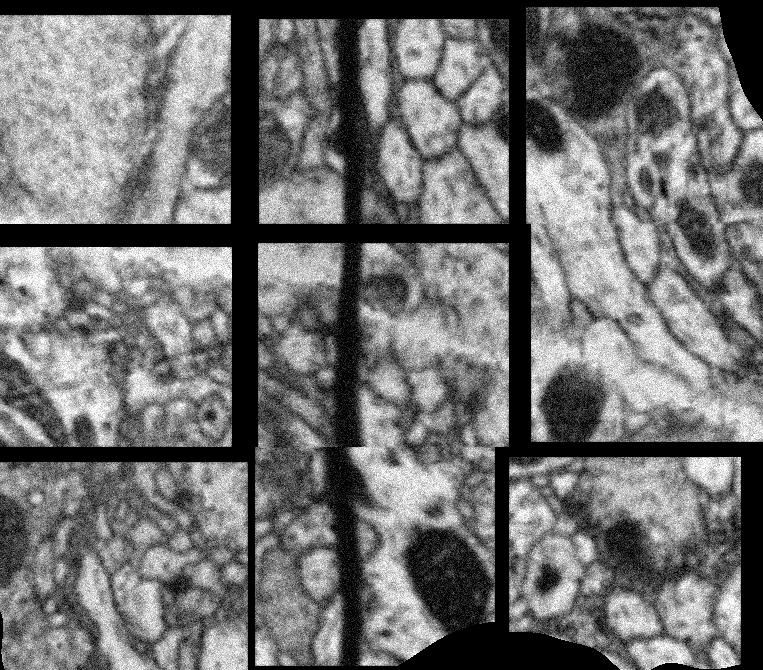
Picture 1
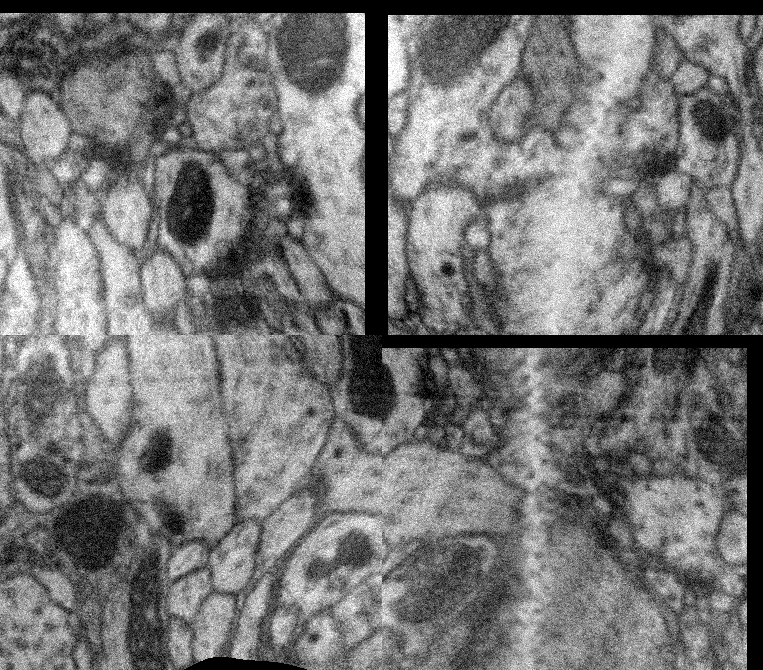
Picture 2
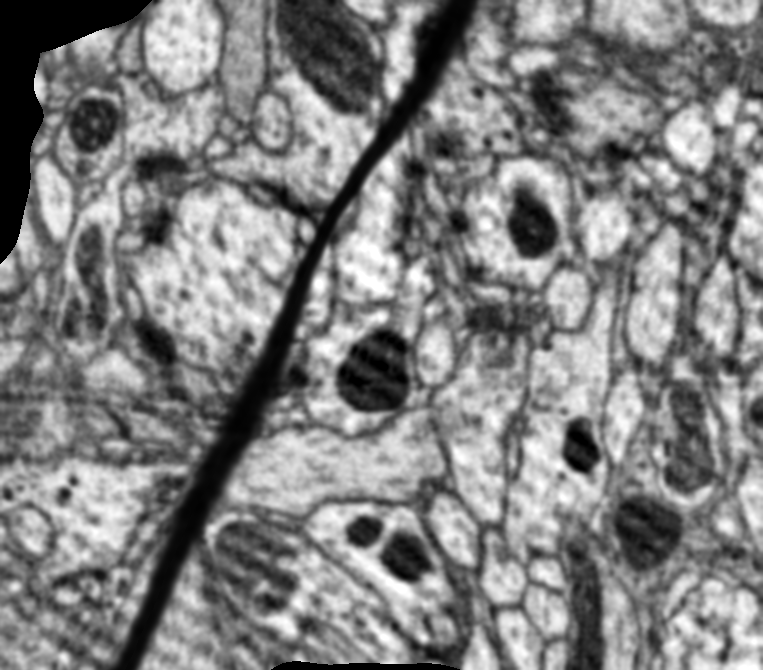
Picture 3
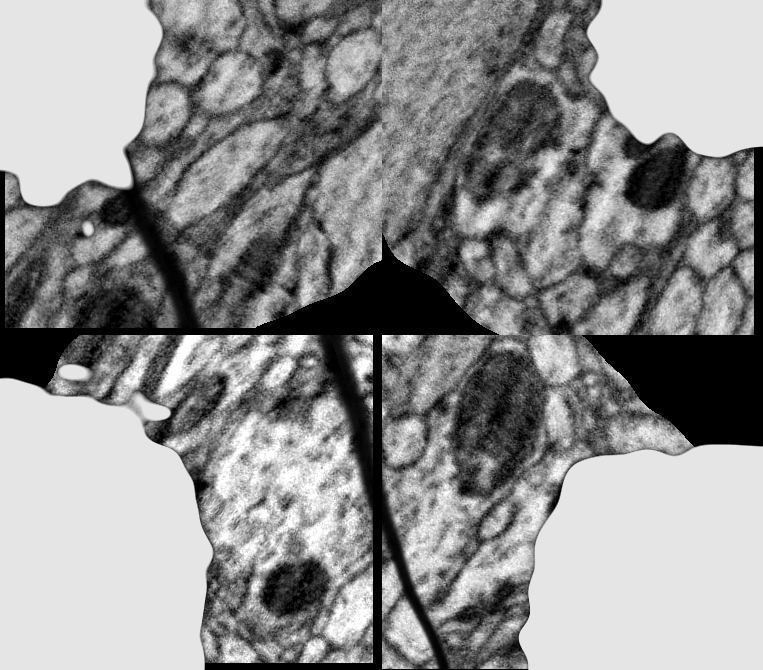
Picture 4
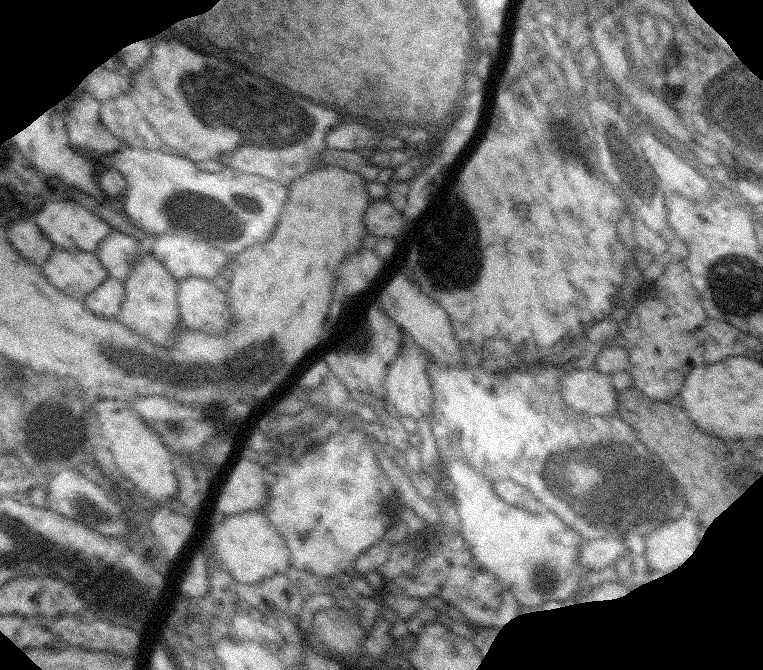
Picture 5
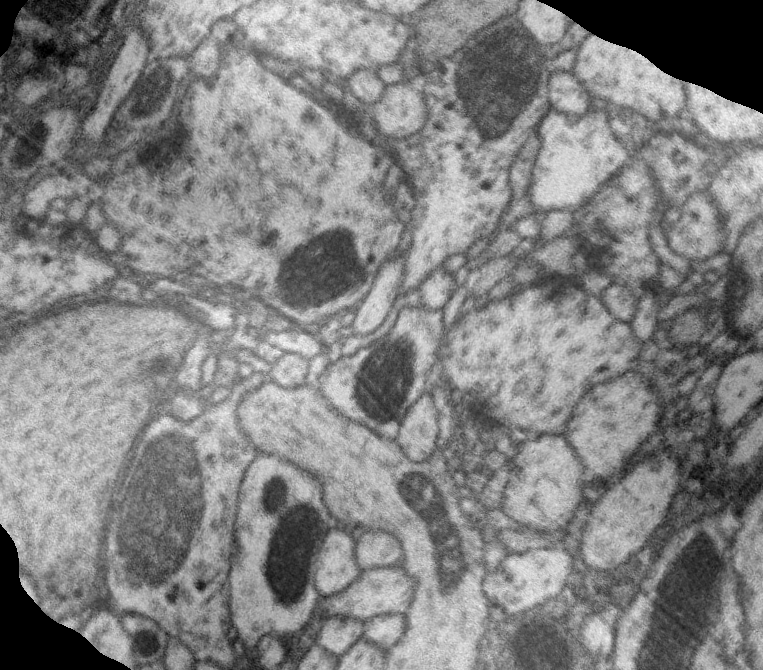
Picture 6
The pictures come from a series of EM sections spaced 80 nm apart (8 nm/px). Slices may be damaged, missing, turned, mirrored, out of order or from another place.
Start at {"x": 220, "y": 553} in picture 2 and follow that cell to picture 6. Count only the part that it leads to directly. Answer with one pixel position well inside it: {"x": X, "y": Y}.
{"x": 338, "y": 636}

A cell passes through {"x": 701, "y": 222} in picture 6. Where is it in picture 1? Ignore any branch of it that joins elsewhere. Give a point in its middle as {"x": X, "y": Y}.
{"x": 633, "y": 617}

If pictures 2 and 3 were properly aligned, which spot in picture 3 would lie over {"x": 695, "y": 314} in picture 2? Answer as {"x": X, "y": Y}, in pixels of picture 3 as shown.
{"x": 97, "y": 292}

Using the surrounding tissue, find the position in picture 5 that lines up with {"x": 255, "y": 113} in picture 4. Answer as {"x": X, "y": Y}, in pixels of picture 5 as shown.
{"x": 221, "y": 572}

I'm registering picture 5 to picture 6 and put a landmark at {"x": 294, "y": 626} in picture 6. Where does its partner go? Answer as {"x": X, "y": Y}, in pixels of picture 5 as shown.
{"x": 128, "y": 212}

